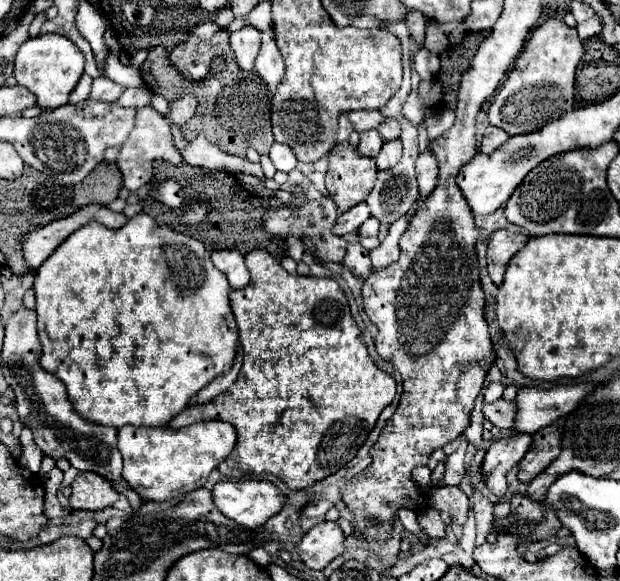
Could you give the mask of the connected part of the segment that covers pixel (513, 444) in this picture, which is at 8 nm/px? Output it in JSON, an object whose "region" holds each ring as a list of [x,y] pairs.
{"region":[[[514,434],[508,438],[494,440],[492,446],[488,448],[482,472],[484,472],[488,488],[498,498],[502,498],[508,490],[508,486],[506,486],[508,470],[524,458],[524,454],[532,448],[532,440],[534,438],[530,434]]]}

